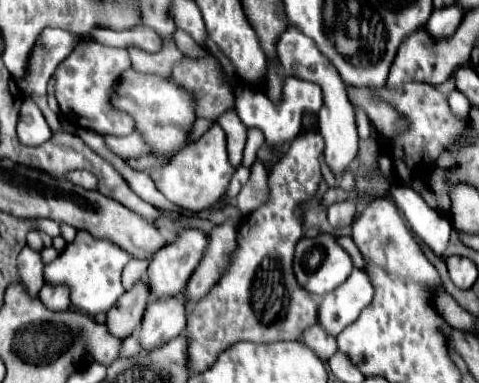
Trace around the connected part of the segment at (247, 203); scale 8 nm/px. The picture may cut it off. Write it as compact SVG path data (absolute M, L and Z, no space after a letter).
M255 159L255 163L251 165L251 179L237 195L237 209L243 215L249 215L257 207L261 207L267 201L267 197L269 197L267 169L259 159Z

